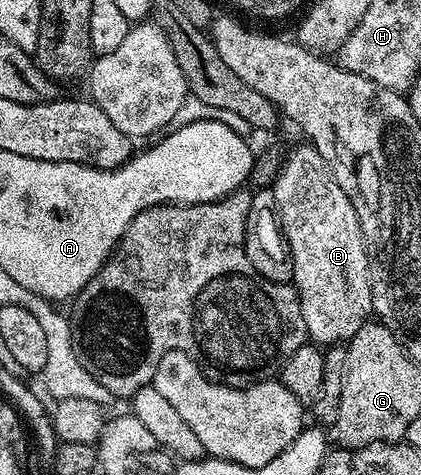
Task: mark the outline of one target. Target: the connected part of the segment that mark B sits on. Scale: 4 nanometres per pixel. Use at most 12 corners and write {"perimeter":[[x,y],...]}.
{"perimeter":[[314,146],[273,182],[307,337],[372,317],[371,260]]}

